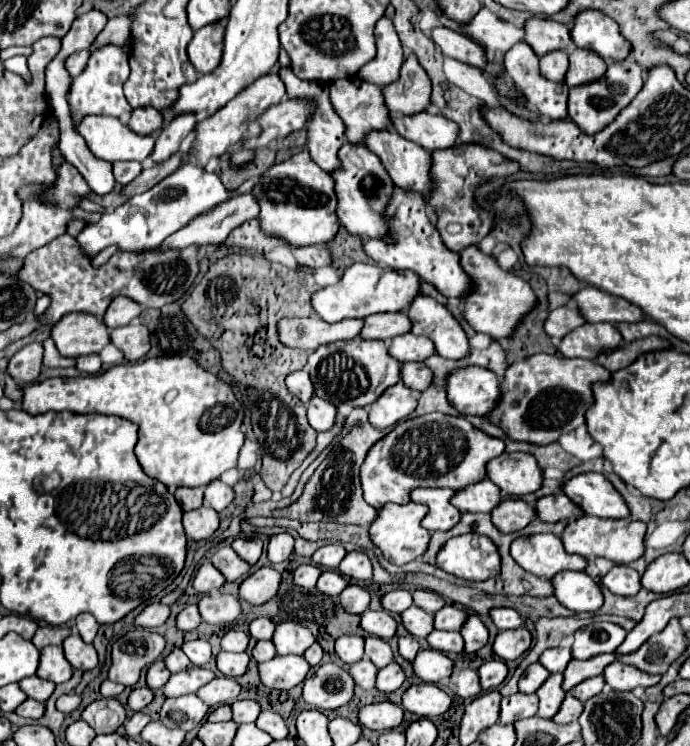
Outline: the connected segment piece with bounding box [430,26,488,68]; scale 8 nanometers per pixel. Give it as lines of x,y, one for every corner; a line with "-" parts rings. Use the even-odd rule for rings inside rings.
438,26
432,30
430,38
442,48
442,52
454,60
460,60
464,64
476,66
476,68
486,68
488,66
488,52
484,46
474,42
472,38
454,32
446,26

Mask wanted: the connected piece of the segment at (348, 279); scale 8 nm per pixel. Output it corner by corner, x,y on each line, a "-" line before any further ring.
352,264
344,270
334,286
320,288
312,294
312,308
326,322
340,322
344,318
366,318
376,312
406,310
420,292
420,278
410,270
392,270
378,264

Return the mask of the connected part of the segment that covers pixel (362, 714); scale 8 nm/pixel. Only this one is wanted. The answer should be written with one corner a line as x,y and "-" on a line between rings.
376,702
362,706
358,712
358,722
364,728
372,730
390,730
402,724
404,710
392,702

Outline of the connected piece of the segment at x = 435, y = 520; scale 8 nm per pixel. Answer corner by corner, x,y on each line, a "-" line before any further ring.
418,488
412,490
410,500
416,504
424,504
428,506
428,514
422,520
422,526
426,530
448,530
452,526
456,526
456,522
460,520
460,510
452,508
450,498
452,498
454,490
448,488

